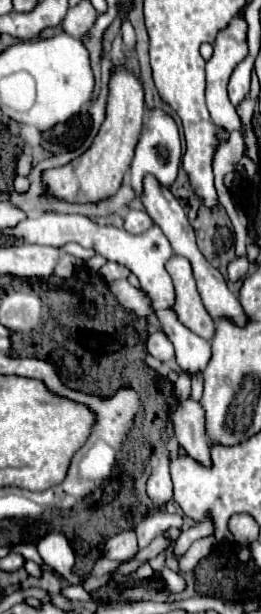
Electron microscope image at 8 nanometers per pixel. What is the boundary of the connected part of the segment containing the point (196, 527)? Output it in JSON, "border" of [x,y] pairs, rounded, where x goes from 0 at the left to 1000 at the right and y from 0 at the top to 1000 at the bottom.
{"border":[[[793,837],[770,850],[747,850],[724,863],[709,863],[686,879],[670,883],[670,902],[678,906],[701,906],[716,899],[716,893],[732,889],[732,883],[762,879],[762,876],[793,876],[793,873],[816,873],[824,870],[824,857],[816,857],[816,844],[808,837]]]}

